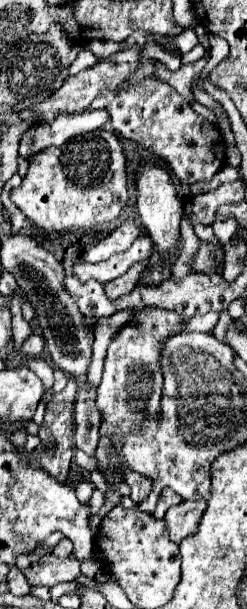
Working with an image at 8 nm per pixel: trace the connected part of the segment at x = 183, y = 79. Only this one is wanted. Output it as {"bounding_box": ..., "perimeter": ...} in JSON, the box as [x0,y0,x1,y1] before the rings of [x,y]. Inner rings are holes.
{"bounding_box":[154,58,208,104],"perimeter":[[[202,58],[202,60],[196,62],[196,64],[178,68],[176,72],[168,72],[168,68],[164,68],[160,62],[156,62],[156,66],[154,66],[154,76],[156,76],[156,78],[162,78],[162,80],[168,82],[168,84],[172,84],[172,86],[186,98],[186,102],[190,104],[191,101],[195,99],[192,90],[190,90],[190,88],[192,88],[192,78],[198,76],[198,74],[204,70],[206,62],[208,62],[208,60]]]}

